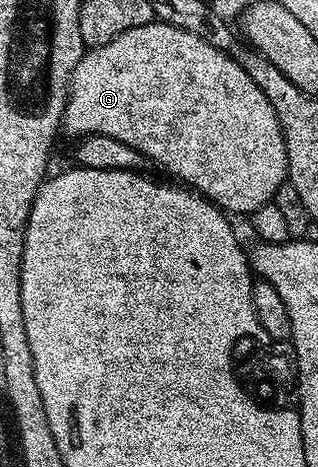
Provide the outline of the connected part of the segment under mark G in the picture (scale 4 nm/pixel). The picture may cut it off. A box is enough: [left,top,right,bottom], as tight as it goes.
[63,21,289,216]

